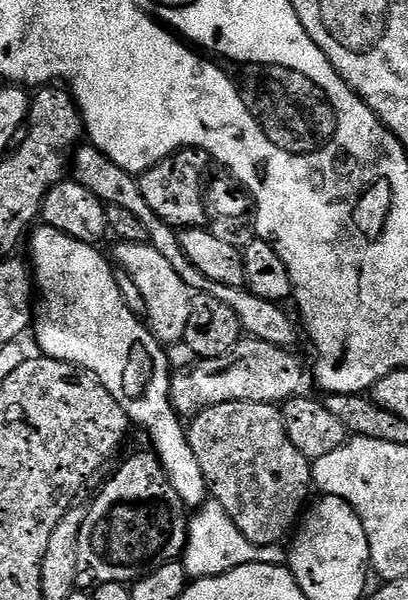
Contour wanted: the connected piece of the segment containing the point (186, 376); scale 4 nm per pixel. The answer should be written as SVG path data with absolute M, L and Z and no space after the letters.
M242 338L234 348L219 358L198 359L189 368L172 373L169 397L174 410L182 418L192 418L211 406L223 402L263 402L282 405L302 391L301 383L307 380L307 368L301 365L296 351L271 346L256 338Z

